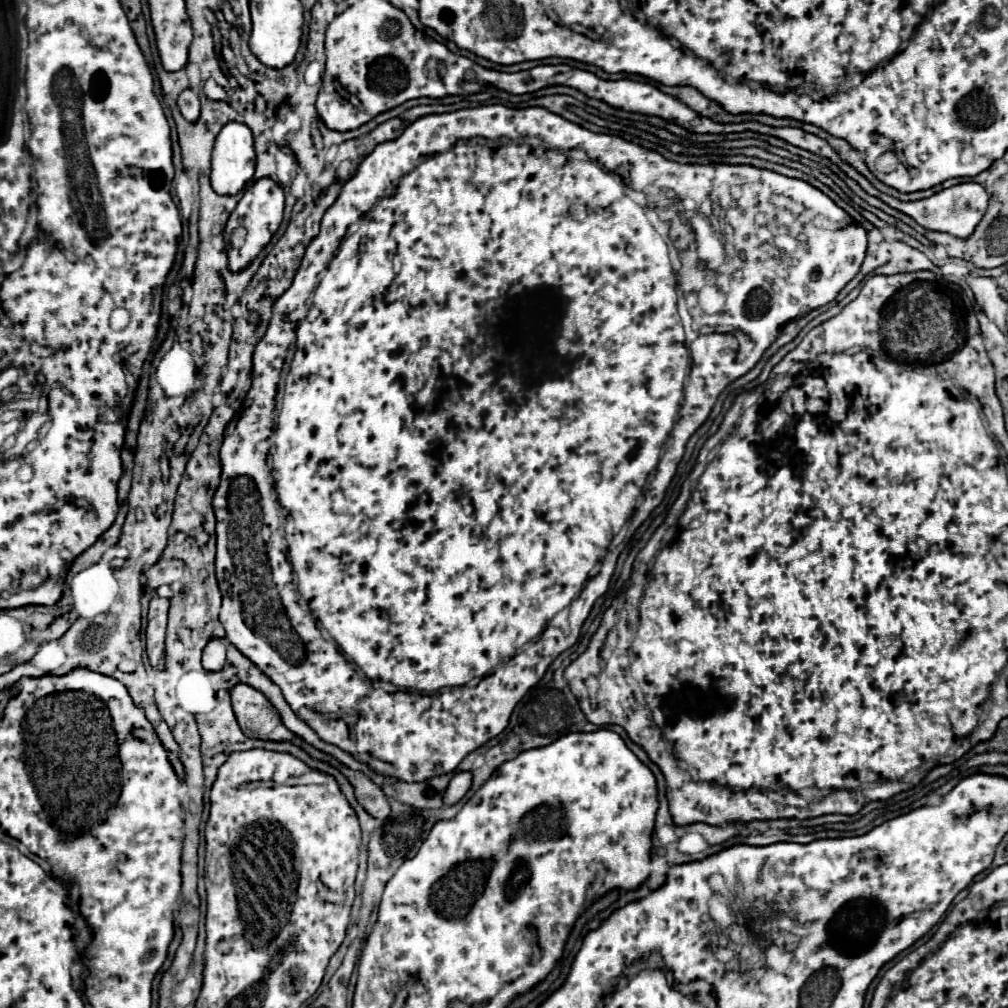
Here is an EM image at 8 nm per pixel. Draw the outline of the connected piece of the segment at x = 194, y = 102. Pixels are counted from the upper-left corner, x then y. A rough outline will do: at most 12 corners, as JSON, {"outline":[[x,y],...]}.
{"outline":[[192,89],[182,91],[178,107],[188,121],[198,119],[200,99]]}

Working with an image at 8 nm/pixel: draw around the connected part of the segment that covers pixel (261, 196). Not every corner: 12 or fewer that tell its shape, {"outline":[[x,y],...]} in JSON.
{"outline":[[264,177],[226,229],[228,269],[246,269],[282,223],[284,191]]}

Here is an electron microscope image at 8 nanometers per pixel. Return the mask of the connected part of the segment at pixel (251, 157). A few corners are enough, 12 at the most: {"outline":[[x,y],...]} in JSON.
{"outline":[[228,123],[212,153],[212,187],[236,195],[254,177],[252,131]]}

